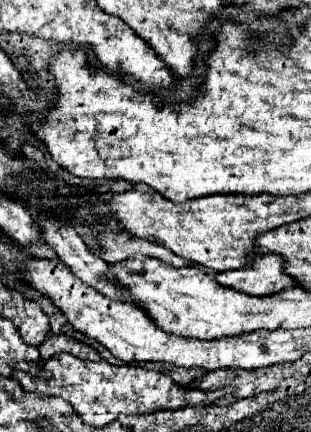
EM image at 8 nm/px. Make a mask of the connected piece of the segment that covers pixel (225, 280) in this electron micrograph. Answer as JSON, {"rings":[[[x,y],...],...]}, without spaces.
{"rings":[[[263,251],[255,255],[253,267],[217,273],[215,281],[219,285],[225,285],[249,295],[259,295],[259,297],[273,295],[285,287],[295,285],[291,275],[283,271],[283,257],[275,253],[263,253]]]}

